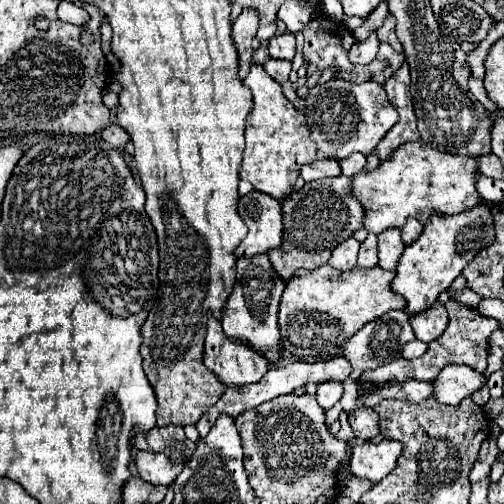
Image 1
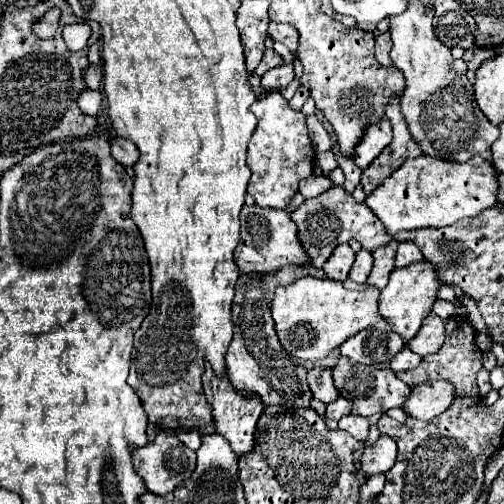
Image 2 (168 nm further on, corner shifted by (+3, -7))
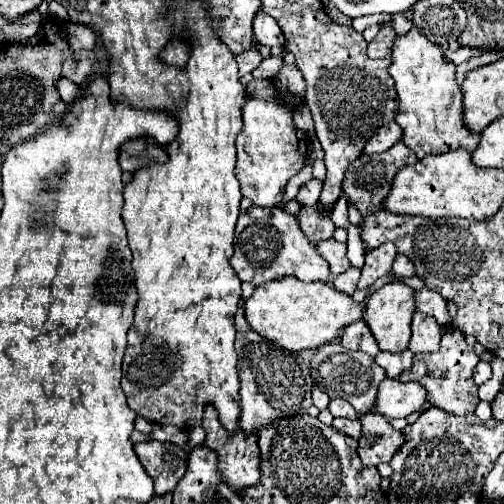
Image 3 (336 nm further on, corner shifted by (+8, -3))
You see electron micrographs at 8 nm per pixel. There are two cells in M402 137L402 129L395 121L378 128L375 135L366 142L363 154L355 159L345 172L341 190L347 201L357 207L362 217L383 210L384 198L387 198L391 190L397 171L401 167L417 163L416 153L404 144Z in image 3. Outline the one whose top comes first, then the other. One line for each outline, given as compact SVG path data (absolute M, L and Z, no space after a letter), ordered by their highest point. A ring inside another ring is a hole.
M392 121L376 130L375 135L366 142L363 154L373 155L382 154L392 145L398 143L403 137L402 129Z
M402 140L382 154L362 154L349 165L345 172L341 190L345 193L347 201L355 205L363 216L383 210L384 198L391 190L393 179L401 167L417 163L416 153L407 147Z

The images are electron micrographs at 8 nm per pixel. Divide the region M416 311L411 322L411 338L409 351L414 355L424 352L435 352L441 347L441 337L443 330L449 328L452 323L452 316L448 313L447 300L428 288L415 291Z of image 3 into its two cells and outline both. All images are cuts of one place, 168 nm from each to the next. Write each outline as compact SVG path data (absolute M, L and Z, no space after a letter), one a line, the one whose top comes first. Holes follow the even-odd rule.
M428 288L415 291L416 310L425 313L440 324L443 329L449 328L452 323L452 316L448 313L447 300Z
M416 310L411 322L409 351L414 355L438 351L441 347L443 330L432 316Z

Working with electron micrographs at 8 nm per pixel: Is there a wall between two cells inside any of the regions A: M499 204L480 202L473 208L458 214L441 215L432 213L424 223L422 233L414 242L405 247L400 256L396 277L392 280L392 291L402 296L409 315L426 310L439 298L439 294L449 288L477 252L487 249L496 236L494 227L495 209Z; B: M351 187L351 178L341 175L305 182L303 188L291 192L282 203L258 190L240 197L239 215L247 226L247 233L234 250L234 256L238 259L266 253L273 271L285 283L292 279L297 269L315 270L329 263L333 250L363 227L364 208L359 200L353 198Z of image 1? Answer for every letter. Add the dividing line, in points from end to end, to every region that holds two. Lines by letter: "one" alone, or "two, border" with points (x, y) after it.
A: one
B: two, border (281, 203), (282, 234), (280, 244), (264, 252)

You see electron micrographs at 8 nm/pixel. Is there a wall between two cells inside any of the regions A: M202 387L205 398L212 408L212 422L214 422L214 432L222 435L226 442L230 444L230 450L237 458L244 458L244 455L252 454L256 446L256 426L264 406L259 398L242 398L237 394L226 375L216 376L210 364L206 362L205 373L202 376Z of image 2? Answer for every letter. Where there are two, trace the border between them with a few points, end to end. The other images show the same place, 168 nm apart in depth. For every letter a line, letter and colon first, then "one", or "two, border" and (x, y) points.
A: one

